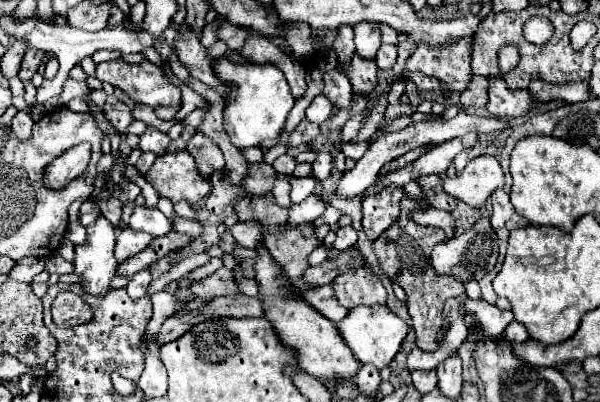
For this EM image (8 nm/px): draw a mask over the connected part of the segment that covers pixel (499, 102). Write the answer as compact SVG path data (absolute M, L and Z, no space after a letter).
M490 79L490 89L488 89L488 103L486 109L490 117L496 119L516 119L534 113L534 107L540 103L534 99L534 95L528 89L516 89L508 91L504 81L500 79Z

